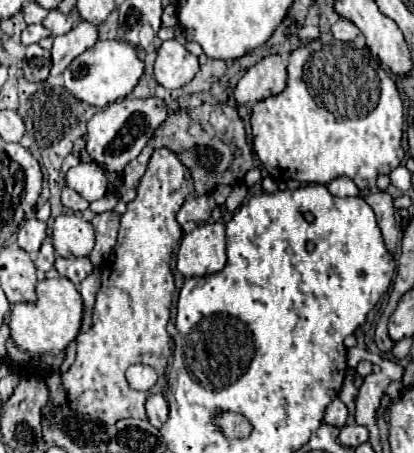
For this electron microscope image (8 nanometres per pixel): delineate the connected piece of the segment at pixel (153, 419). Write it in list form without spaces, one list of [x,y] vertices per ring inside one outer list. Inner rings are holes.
[[[161,394],[149,396],[149,400],[147,400],[147,416],[149,416],[149,422],[155,428],[161,428],[167,422],[169,408],[167,408],[167,400]]]

